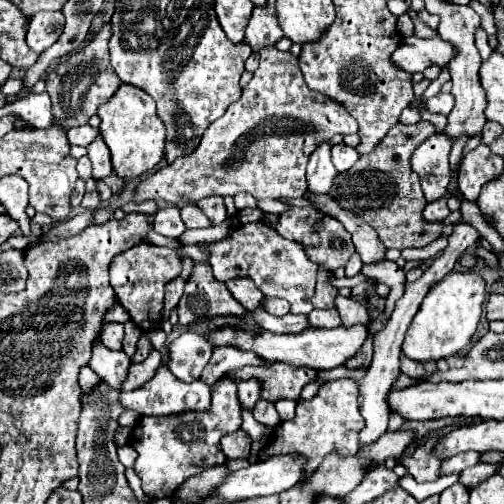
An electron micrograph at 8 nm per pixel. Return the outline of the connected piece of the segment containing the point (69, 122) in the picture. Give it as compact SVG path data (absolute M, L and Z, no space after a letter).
M107 24L101 28L99 34L95 34L95 38L85 48L81 48L63 64L53 68L45 78L47 92L53 102L53 116L63 128L87 124L87 120L97 112L97 106L107 102L121 84L117 74L113 74L113 66L109 66L109 48L107 48L109 34L111 26Z

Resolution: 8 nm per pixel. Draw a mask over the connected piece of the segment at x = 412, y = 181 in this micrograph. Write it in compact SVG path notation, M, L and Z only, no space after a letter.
M425 120L409 126L399 122L377 142L369 154L359 156L353 168L337 174L333 180L331 196L337 200L337 204L359 214L371 228L375 228L385 248L423 248L441 236L443 222L425 222L423 218L427 200L417 174L409 166L409 158L417 144L433 132L435 126Z

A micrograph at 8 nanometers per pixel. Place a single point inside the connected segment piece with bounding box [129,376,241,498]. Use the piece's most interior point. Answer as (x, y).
(170, 447)

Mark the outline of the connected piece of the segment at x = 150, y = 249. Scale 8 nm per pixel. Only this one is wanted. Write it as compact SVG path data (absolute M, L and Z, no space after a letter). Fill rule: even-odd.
M141 244L133 246L133 250L127 250L125 254L119 254L115 258L113 266L109 268L111 286L117 292L119 304L131 314L131 320L141 330L153 330L161 326L161 310L163 310L163 288L169 280L177 278L181 274L181 260L173 248L159 248L153 244Z

